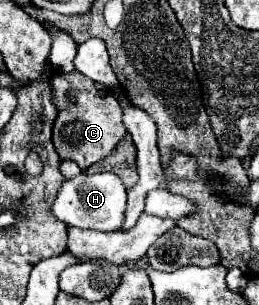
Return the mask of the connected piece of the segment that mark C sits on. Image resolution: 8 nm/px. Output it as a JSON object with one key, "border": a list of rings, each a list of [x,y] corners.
{"border":[[[79,71],[55,73],[53,77],[55,101],[59,105],[59,115],[53,125],[53,143],[59,157],[77,161],[77,165],[87,171],[99,159],[111,155],[117,143],[125,137],[125,127],[121,121],[121,107],[113,99],[111,89],[85,77]]]}

